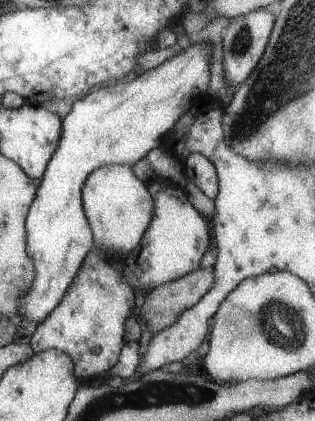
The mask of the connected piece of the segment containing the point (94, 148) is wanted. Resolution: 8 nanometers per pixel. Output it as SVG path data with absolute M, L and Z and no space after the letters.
M192 42L189 48L178 48L178 51L154 68L138 70L127 79L118 80L116 84L82 94L80 99L75 99L70 114L61 117L62 136L58 148L43 171L38 195L30 204L29 214L26 215L26 252L38 275L35 276L35 282L31 283L30 290L20 299L18 320L35 324L45 320L62 302L62 296L69 290L74 276L78 274L82 260L94 246L93 230L82 206L82 184L89 178L90 172L105 164L135 164L151 149L160 146L163 136L174 130L175 123L189 110L195 98L208 94L212 68L211 46L205 42Z

